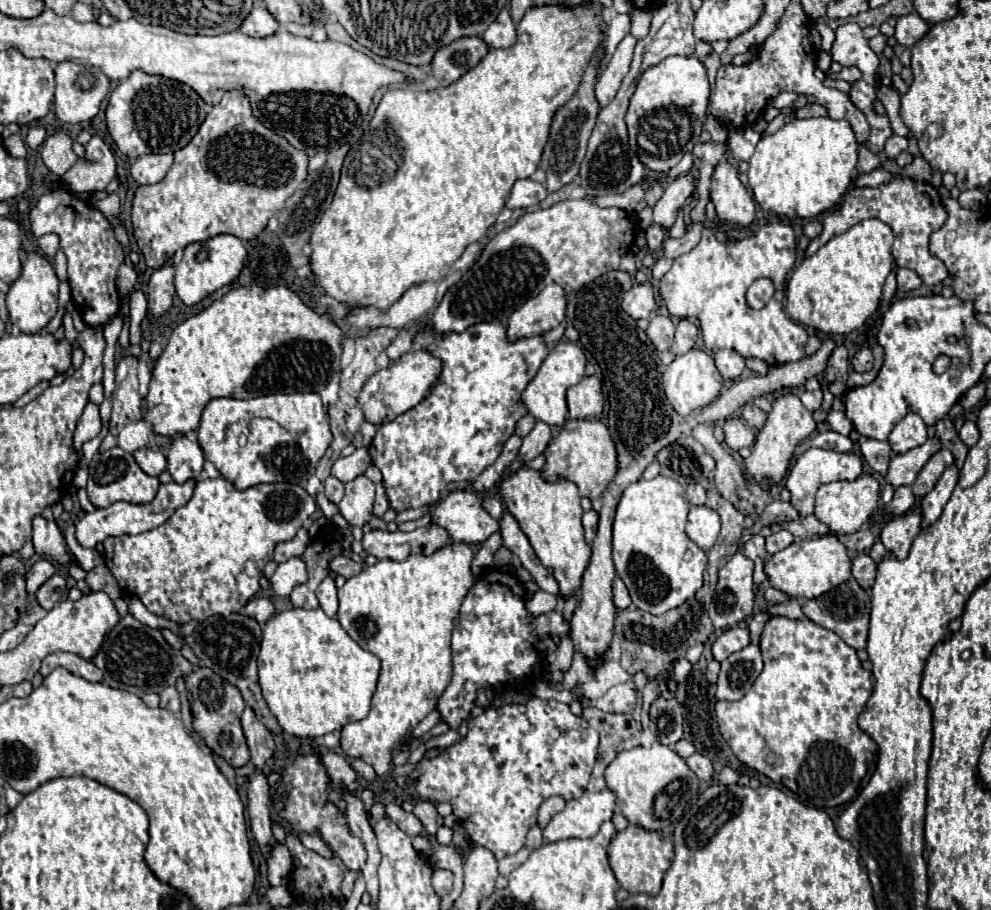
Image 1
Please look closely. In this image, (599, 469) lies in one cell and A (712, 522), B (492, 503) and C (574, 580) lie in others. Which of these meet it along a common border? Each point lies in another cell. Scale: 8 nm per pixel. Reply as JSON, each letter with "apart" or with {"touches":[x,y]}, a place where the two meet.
{"A":"apart","B":"apart","C":{"touches":[560,481]}}

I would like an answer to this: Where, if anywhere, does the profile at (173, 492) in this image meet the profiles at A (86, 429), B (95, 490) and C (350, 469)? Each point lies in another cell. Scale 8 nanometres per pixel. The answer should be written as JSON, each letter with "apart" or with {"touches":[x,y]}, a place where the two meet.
{"A":"apart","B":{"touches":[129,502]},"C":"apart"}

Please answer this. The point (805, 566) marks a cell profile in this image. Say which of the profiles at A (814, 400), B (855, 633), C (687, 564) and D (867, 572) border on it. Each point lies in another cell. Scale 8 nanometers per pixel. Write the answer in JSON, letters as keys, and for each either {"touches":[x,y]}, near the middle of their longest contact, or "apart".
{"A":"apart","B":{"touches":[827,591]},"C":"apart","D":{"touches":[851,566]}}

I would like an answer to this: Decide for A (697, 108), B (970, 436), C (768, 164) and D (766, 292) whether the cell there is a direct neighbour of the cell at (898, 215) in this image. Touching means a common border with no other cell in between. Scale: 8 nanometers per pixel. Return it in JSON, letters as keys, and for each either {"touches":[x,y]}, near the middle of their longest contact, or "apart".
{"A":"apart","B":"apart","C":{"touches":[838,203]},"D":"apart"}

